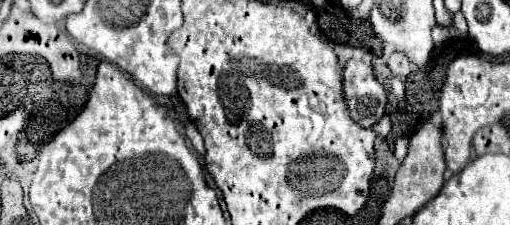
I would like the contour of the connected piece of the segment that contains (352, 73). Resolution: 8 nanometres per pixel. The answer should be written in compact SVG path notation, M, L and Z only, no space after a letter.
M362 60L346 64L344 94L350 116L364 128L372 128L386 112L388 90L376 80L374 68Z

